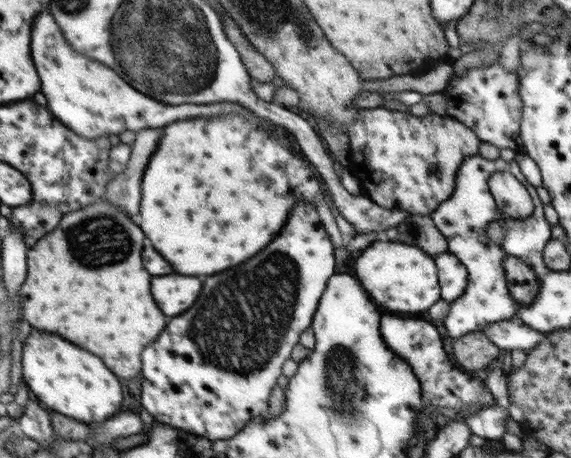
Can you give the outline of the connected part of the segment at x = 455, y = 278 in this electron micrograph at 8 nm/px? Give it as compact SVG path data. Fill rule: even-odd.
M448 251L442 255L436 255L436 267L442 287L442 299L447 302L458 299L464 294L468 285L468 272L466 266L453 254Z

